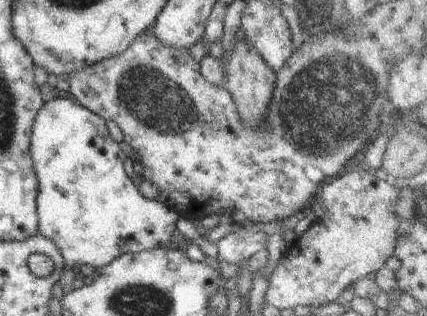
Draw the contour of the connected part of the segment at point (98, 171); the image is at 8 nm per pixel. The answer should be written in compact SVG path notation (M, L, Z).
M57 97L51 101L47 101L47 103L44 103L41 109L39 109L37 115L35 115L29 149L35 177L38 182L38 197L36 200L38 233L41 233L43 237L47 237L47 239L57 247L57 250L61 253L61 257L63 257L65 268L78 270L82 265L91 265L91 267L97 270L107 266L120 257L121 245L123 245L121 241L123 241L124 238L127 239L128 247L132 253L153 251L153 249L158 247L163 247L163 249L184 248L184 245L173 246L171 244L172 233L176 229L176 223L178 221L177 213L163 205L161 201L147 199L142 195L133 179L127 175L128 172L124 169L125 153L121 150L120 145L112 139L109 134L109 129L107 129L106 121L99 117L99 115L92 113L89 109L82 107L77 101L72 101L71 99Z

